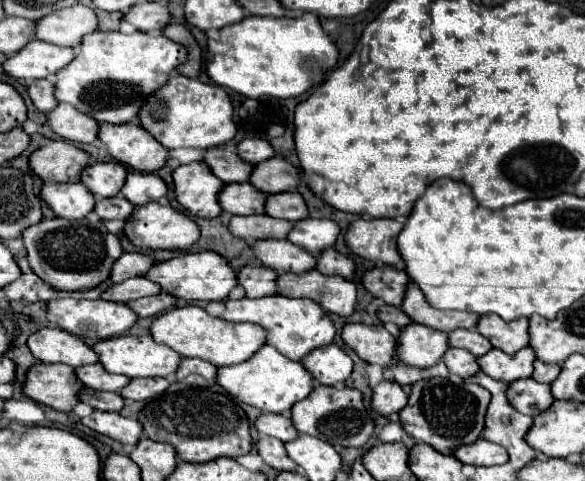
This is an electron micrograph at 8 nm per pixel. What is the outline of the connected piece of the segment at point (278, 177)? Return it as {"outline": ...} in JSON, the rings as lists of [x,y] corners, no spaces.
{"outline":[[[281,156],[259,162],[249,178],[249,182],[255,184],[265,194],[297,190],[299,180],[301,180],[301,172]]]}

